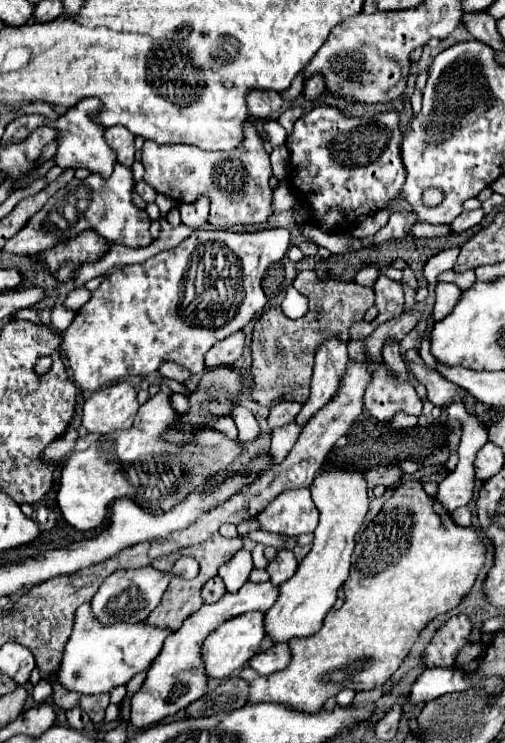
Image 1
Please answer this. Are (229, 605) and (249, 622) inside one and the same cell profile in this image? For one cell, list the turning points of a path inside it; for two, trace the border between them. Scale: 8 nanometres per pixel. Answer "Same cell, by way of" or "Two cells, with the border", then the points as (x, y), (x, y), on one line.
Two cells, with the border (201, 653), (203, 641), (217, 627), (223, 625), (225, 621), (230, 621), (233, 617), (238, 617), (248, 612), (261, 612), (264, 614)

